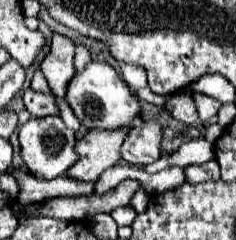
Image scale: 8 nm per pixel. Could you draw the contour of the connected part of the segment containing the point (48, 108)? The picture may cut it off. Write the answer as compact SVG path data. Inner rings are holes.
M32 88L24 92L24 106L36 118L50 116L50 114L58 114L58 106L54 104L54 100L48 94L34 92Z

